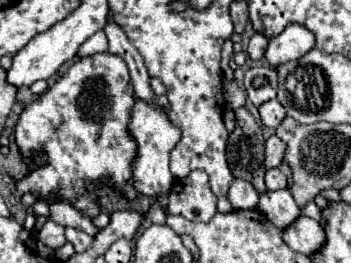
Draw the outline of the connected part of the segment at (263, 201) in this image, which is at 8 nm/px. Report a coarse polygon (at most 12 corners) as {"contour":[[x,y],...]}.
{"contour":[[288,189],[260,195],[262,211],[278,229],[300,215]]}

